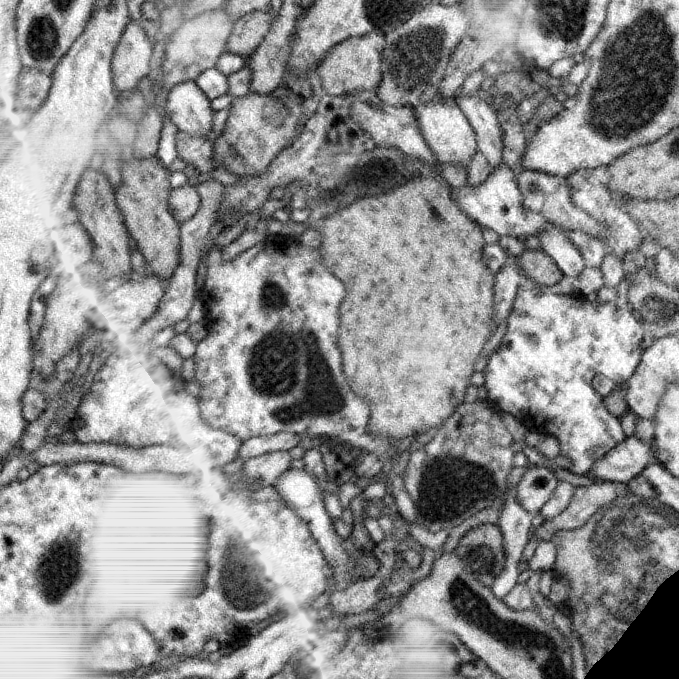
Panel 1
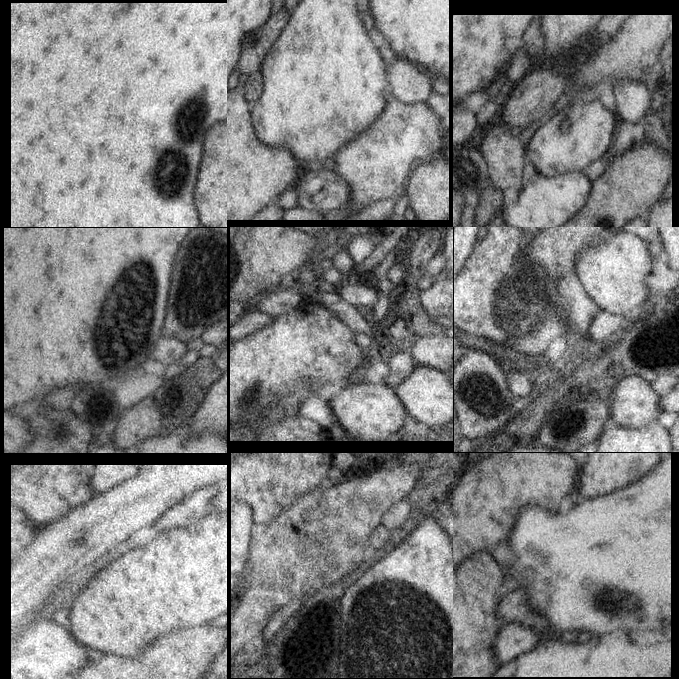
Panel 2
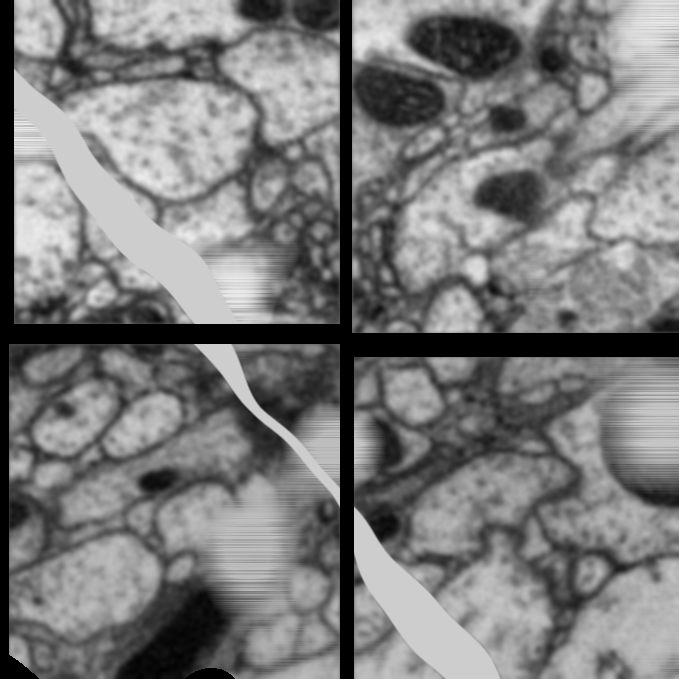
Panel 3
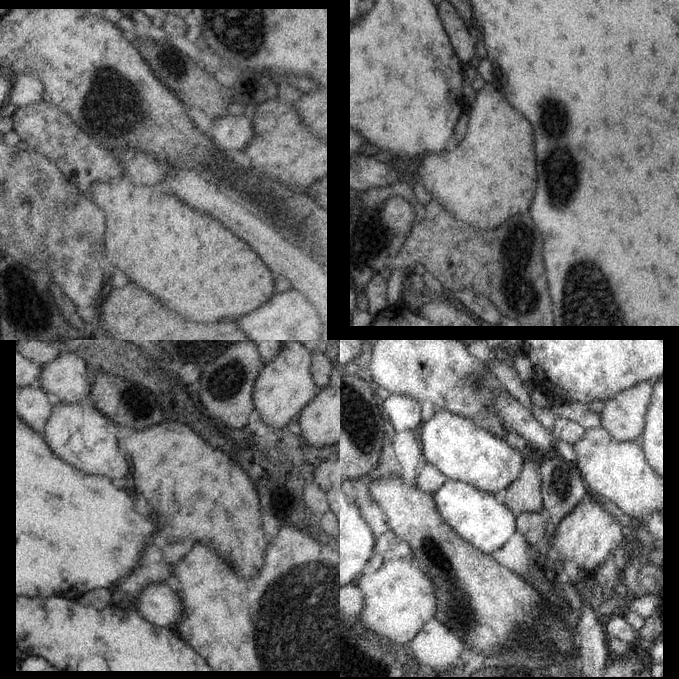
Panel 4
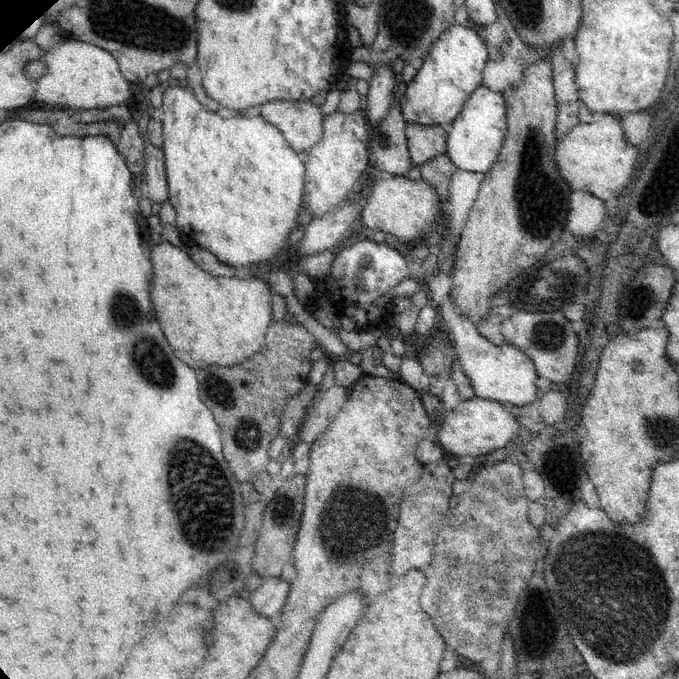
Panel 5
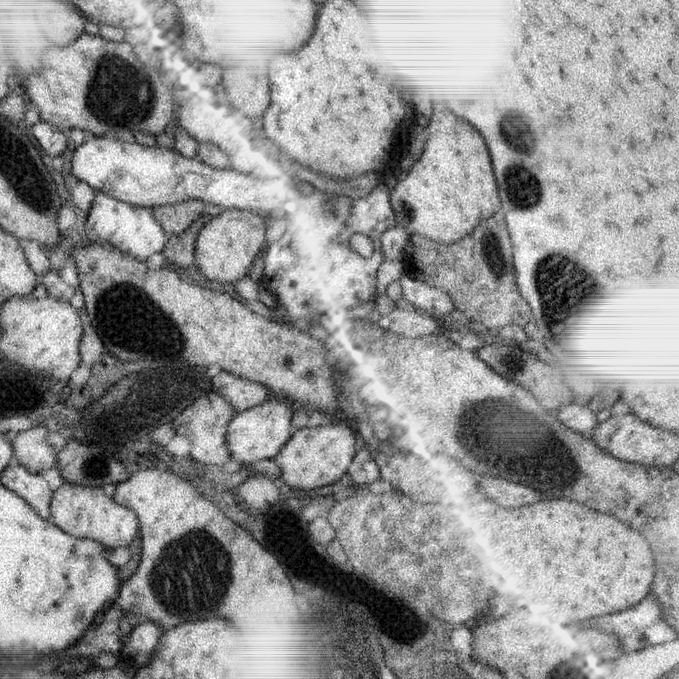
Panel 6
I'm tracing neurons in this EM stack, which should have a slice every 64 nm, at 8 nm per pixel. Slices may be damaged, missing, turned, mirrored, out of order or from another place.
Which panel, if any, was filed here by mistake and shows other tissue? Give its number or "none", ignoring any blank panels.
1

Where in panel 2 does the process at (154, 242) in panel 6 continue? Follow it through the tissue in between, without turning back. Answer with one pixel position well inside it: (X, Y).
(547, 203)

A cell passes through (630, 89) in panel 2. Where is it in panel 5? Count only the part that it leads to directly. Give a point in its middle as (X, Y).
(481, 8)

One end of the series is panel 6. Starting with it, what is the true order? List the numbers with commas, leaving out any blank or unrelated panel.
6, 5, 4, 3, 2

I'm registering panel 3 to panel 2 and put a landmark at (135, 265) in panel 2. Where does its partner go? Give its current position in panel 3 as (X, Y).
(409, 25)

